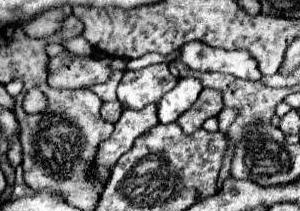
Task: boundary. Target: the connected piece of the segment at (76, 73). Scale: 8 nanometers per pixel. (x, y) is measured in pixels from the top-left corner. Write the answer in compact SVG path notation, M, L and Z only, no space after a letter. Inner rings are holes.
M60 52L48 60L48 86L52 88L88 88L108 80L110 74L110 58Z

